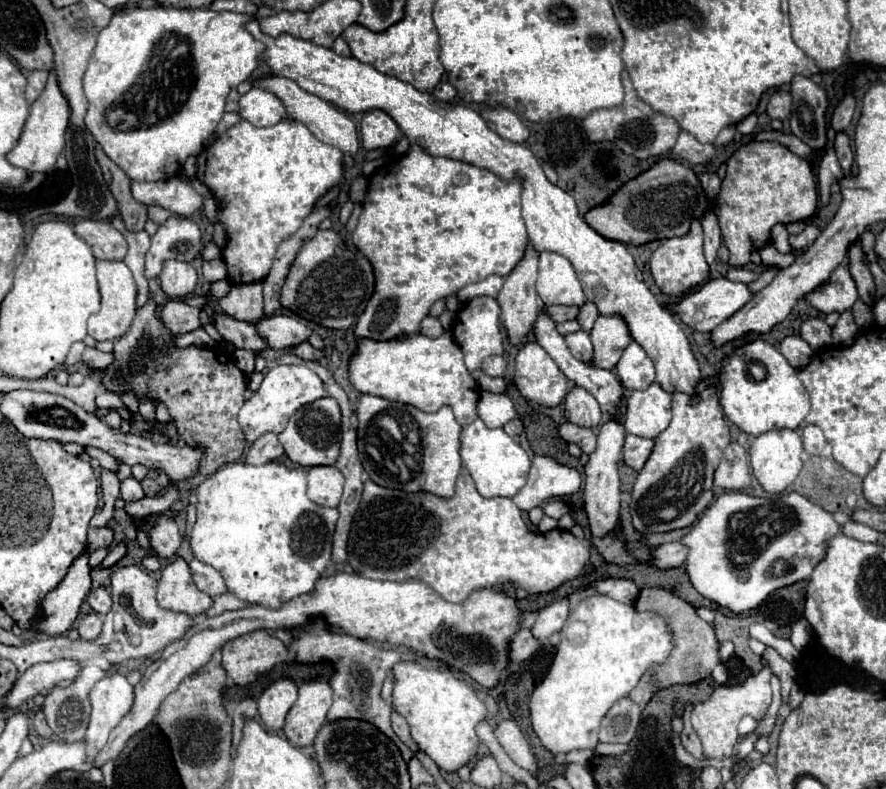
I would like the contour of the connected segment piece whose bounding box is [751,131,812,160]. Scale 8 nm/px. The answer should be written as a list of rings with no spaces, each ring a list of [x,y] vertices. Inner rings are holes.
[[[763,131],[755,134],[751,141],[777,141],[780,144],[784,144],[784,146],[788,146],[788,149],[794,152],[794,154],[798,154],[798,156],[802,156],[802,158],[806,158],[806,160],[812,160],[812,154],[810,154],[810,146],[806,146],[798,136],[794,136],[794,134],[785,134],[780,131]]]

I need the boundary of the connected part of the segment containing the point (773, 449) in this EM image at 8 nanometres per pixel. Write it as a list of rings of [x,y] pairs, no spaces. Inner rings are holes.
[[[768,430],[760,434],[750,446],[750,464],[754,476],[762,484],[762,488],[770,494],[784,492],[800,474],[802,460],[800,460],[800,434],[796,430]]]

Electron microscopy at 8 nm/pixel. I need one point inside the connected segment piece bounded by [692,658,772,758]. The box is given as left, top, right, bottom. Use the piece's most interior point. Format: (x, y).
(715, 720)

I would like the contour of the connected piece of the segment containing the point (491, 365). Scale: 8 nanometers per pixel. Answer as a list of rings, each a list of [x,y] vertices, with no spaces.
[[[490,356],[482,362],[482,372],[488,376],[502,376],[506,370],[506,362],[502,356]]]

